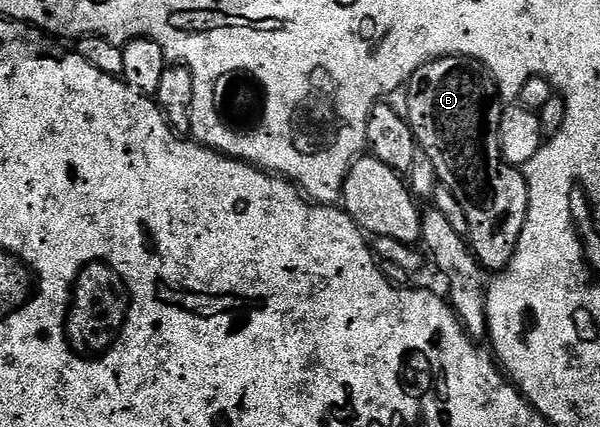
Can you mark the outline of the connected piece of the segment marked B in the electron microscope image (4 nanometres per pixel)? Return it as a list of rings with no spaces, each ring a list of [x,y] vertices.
[[[444,56],[419,66],[419,70],[411,74],[408,84],[404,85],[404,92],[403,112],[417,139],[417,147],[422,148],[431,160],[440,187],[450,191],[466,215],[469,223],[467,243],[473,249],[473,257],[486,273],[500,272],[509,265],[519,242],[519,234],[523,230],[529,209],[529,191],[525,181],[526,173],[520,167],[508,164],[501,156],[497,127],[502,105],[499,103],[496,87],[491,83],[490,77],[466,57]]]

